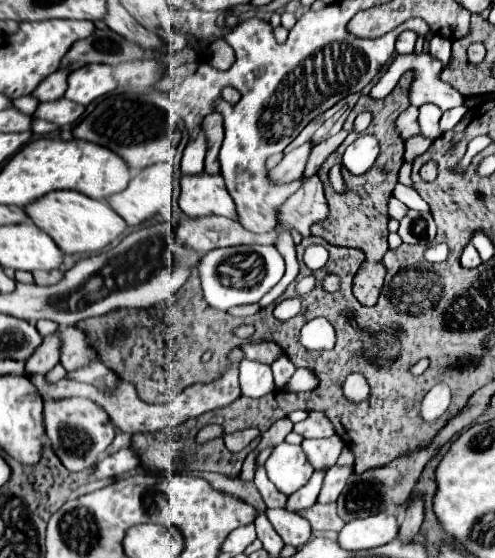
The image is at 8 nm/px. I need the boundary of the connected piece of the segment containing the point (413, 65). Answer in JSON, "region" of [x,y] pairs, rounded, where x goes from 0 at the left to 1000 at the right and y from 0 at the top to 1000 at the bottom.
{"region":[[[865,95],[800,102],[800,109],[784,120],[780,134],[768,142],[768,152],[756,156],[756,177],[780,174],[792,156],[804,149],[816,127],[836,127],[836,142],[828,152],[828,185],[848,192],[857,185],[881,185],[893,199],[913,195],[937,185],[937,174],[921,159],[905,159],[905,152],[889,142],[893,113],[885,113]]]}

